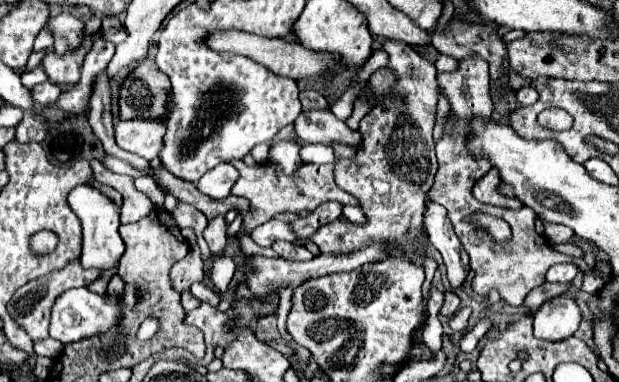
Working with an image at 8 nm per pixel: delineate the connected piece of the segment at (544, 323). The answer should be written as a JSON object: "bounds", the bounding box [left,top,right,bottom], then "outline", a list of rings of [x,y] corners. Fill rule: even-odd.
{"bounds":[534,297,582,341],"outline":[[[554,297],[534,313],[534,337],[542,341],[564,341],[572,337],[582,321],[574,299]]]}

